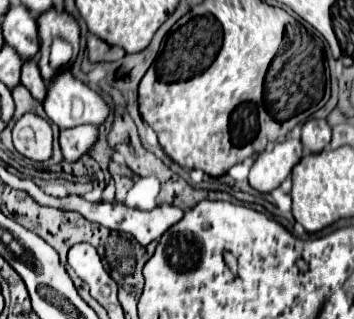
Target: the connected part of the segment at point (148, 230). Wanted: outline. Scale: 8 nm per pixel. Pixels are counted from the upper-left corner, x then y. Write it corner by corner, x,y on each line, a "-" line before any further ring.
18,179
18,183
20,183
20,189
24,189
28,195
32,195
32,199
38,201
40,205
52,205
52,207
58,207
58,209
64,209
64,211
78,211
78,213
82,213
86,219
90,219
90,221
94,221
94,223
102,223
102,225
108,227
108,229
122,231
122,233
130,233
130,235
136,237
136,241
142,243
142,245
148,245
148,243
160,239
172,225
176,225
176,223
184,217
184,213
182,213
178,207
170,207
170,205
160,205
160,207
154,207
152,211
140,211
140,209
132,209
132,207
120,205
120,203
88,203
88,201
84,201
84,199
78,197
78,195
68,195
68,197
58,199
58,197
46,195
46,193
44,193
42,189
38,189
34,183
28,185
28,183
24,183
24,181
20,181
20,179

